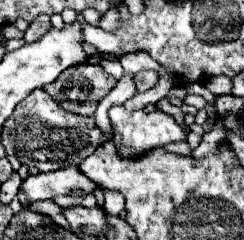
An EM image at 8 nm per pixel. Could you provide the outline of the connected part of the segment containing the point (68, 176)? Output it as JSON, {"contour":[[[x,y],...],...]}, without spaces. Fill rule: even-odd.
{"contour":[[[61,168],[55,172],[39,172],[39,174],[29,174],[21,182],[21,194],[25,194],[29,200],[49,200],[53,196],[65,196],[71,190],[85,190],[93,192],[97,188],[95,182],[87,180],[79,172],[79,168]]]}

